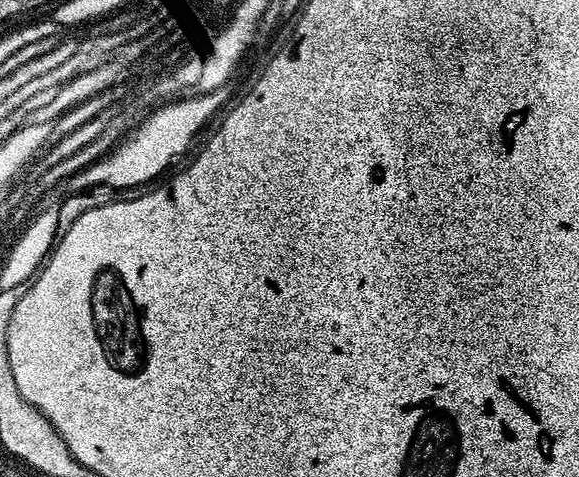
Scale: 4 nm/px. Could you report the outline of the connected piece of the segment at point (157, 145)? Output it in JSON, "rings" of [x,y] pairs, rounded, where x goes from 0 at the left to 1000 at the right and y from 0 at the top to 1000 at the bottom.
{"rings":[[[389,178],[371,184],[363,195],[339,195],[333,201],[316,203],[313,210],[295,212],[261,231],[252,247],[230,266],[231,283],[202,300],[183,329],[169,333],[152,348],[155,365],[138,358],[142,373],[124,367],[128,382],[121,390],[140,390],[152,400],[149,382],[166,388],[193,388],[204,400],[218,390],[238,390],[250,382],[264,384],[271,365],[280,365],[294,348],[294,338],[306,323],[314,323],[328,306],[328,296],[342,281],[342,270],[375,235],[392,220]]]}

